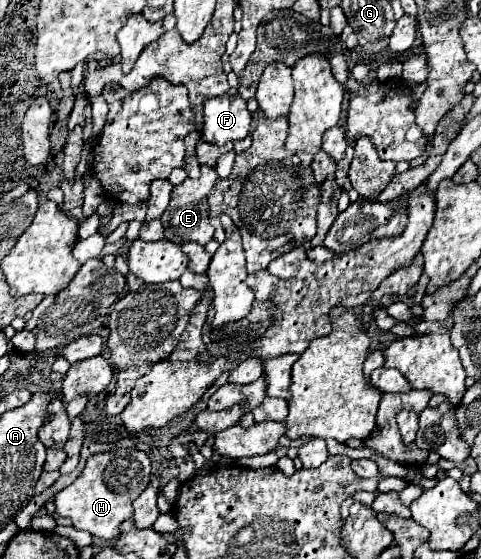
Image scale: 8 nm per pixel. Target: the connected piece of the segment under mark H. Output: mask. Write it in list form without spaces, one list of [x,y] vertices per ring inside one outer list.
[[[137,447],[107,451],[89,457],[83,473],[69,487],[55,495],[57,513],[61,517],[69,517],[75,529],[85,529],[93,537],[115,539],[119,537],[119,525],[133,517],[133,501],[149,485],[149,475],[149,457]]]

